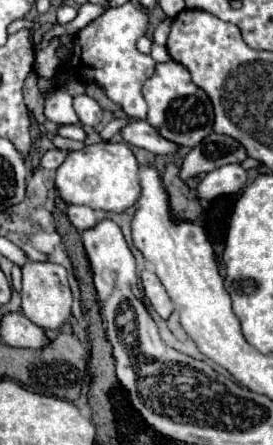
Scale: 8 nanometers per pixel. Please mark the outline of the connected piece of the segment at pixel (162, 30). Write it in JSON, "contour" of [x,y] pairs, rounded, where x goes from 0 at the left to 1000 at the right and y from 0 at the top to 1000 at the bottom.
{"contour":[[[608,38],[579,61],[571,61],[571,70],[564,70],[564,97],[579,97],[579,101],[608,101],[608,92],[615,92],[615,74],[623,74],[623,38]]]}

